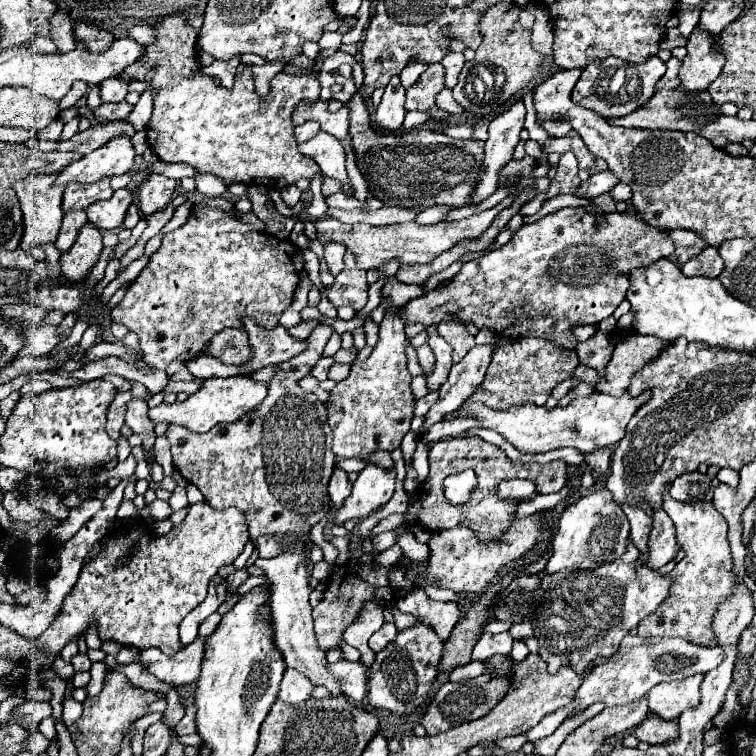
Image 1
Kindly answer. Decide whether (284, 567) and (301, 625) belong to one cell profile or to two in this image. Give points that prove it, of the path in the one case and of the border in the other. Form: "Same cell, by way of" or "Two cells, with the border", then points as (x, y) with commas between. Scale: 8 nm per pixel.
Same cell, by way of (290, 596)

